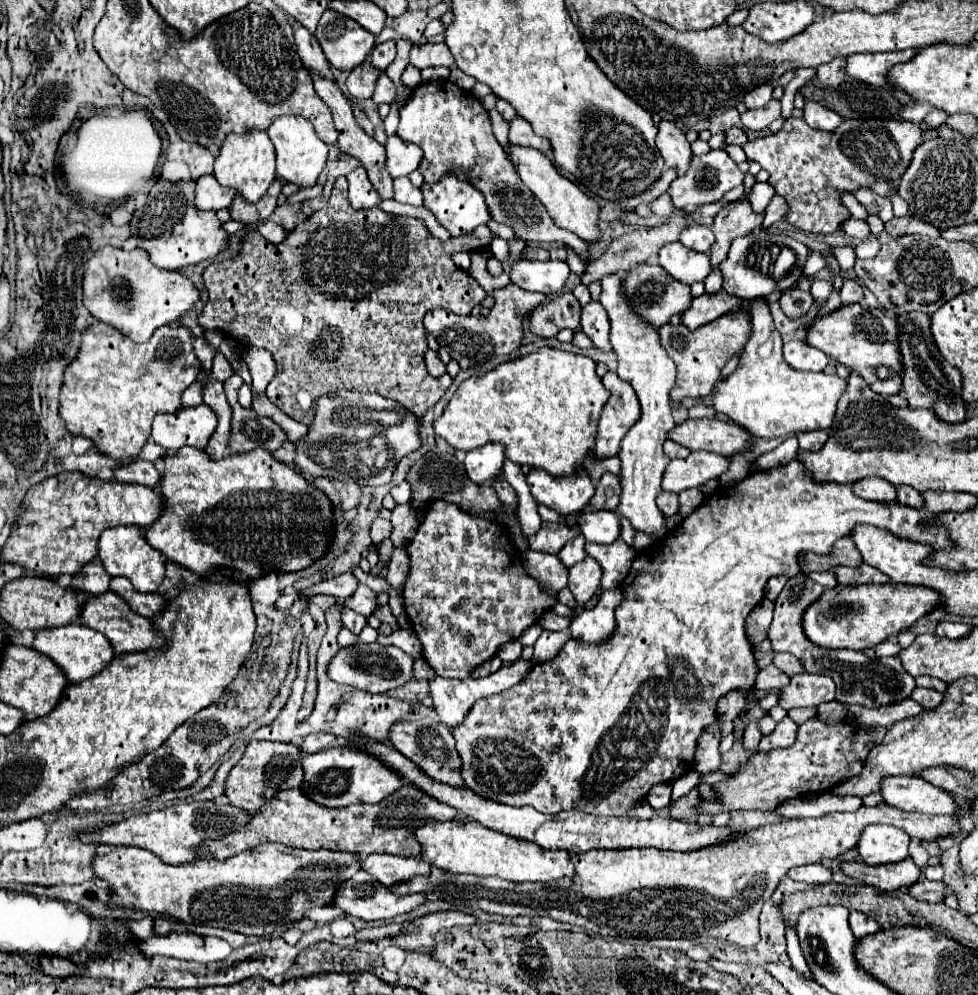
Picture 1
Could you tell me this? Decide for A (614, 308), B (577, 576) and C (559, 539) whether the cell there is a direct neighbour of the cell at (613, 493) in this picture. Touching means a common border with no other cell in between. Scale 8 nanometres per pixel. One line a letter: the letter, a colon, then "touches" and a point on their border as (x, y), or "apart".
A: touches (621, 493)
B: apart
C: apart

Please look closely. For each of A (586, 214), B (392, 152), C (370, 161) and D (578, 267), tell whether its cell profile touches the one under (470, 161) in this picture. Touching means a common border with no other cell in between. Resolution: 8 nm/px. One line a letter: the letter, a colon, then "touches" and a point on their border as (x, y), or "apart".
A: touches (539, 199)
B: touches (414, 145)
C: apart
D: touches (575, 252)

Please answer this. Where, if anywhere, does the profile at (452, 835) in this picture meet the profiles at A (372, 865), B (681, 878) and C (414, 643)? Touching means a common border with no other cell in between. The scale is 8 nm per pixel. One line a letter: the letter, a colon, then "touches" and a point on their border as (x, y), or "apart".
A: touches (428, 864)
B: touches (510, 880)
C: apart

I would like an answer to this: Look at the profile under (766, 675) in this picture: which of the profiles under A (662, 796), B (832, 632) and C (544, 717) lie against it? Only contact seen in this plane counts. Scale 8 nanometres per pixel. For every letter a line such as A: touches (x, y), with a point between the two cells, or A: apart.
A: apart
B: apart
C: touches (755, 678)

